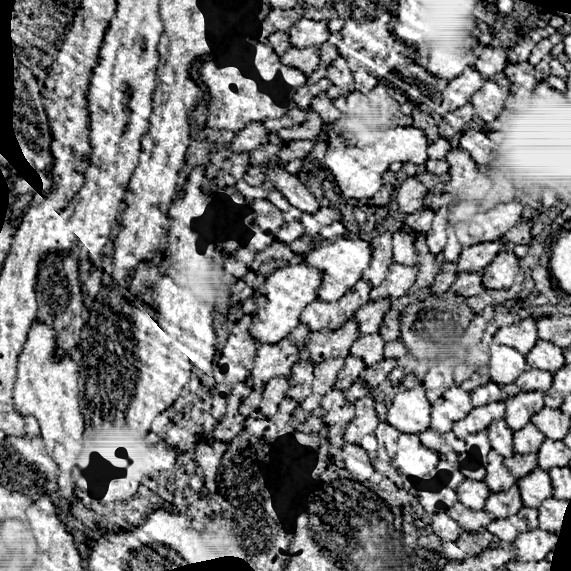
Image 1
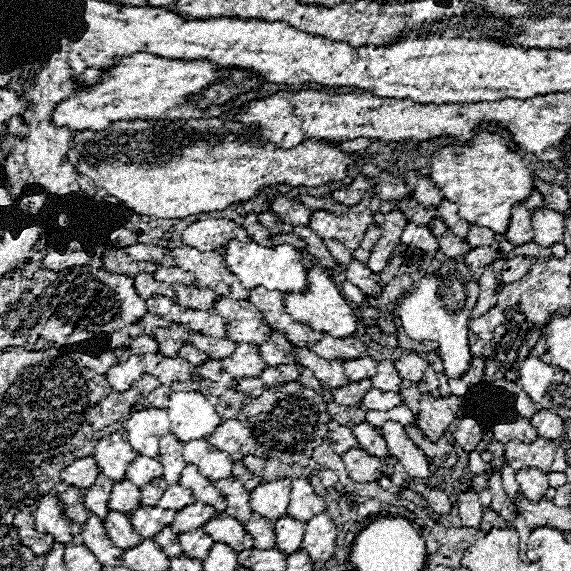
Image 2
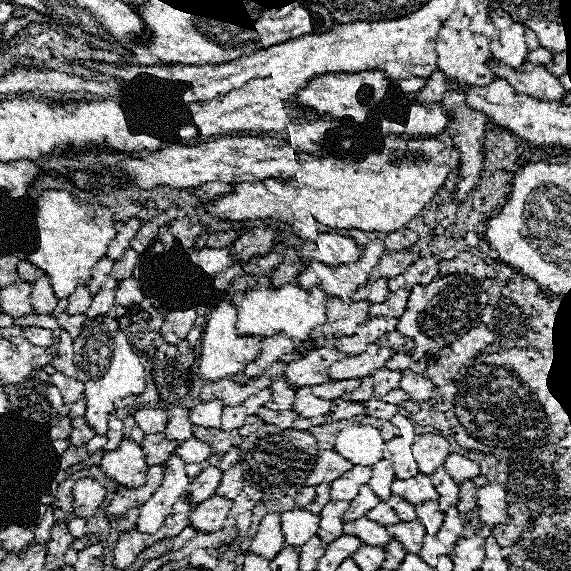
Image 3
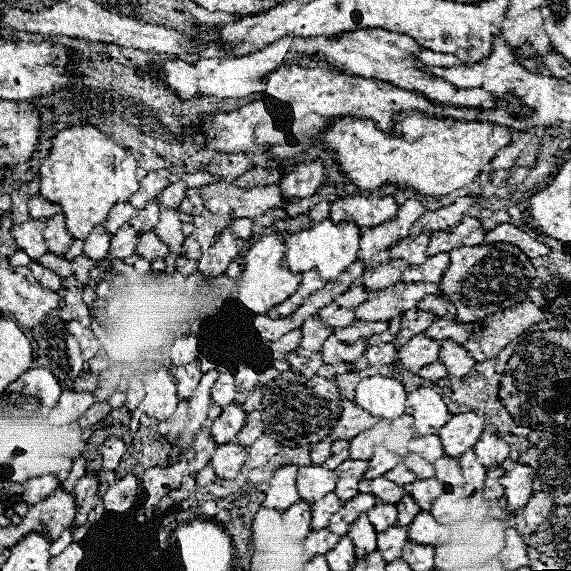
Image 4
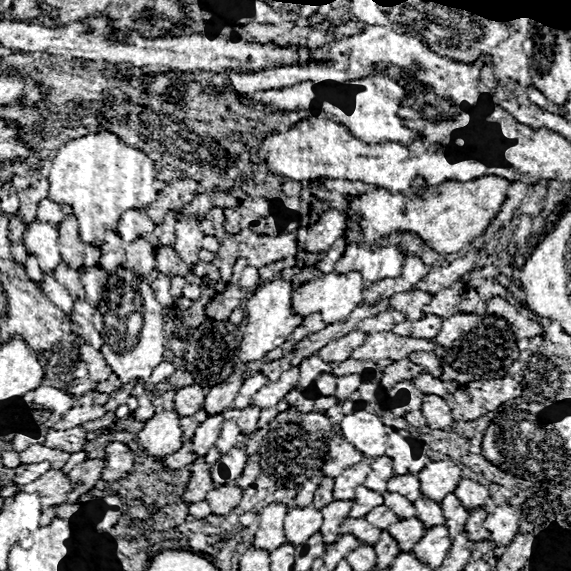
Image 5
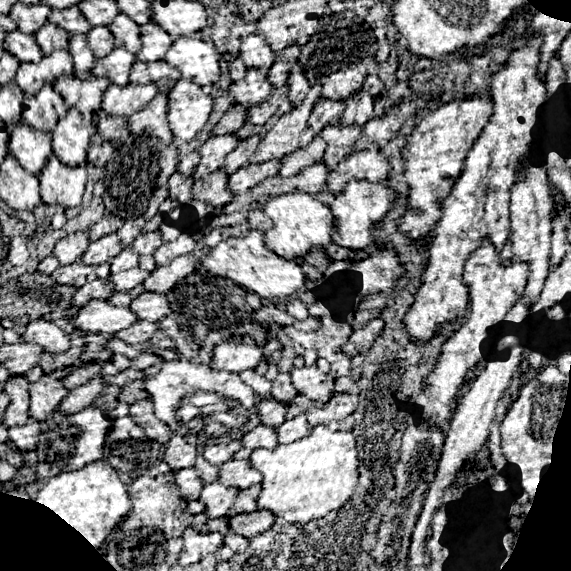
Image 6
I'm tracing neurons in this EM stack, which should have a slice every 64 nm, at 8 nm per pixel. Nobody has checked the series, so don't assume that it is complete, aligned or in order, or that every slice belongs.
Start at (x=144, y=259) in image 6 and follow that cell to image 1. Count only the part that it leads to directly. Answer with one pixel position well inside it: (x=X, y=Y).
(x=426, y=264)

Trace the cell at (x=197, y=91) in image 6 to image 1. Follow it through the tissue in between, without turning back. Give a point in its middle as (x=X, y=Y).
(x=409, y=413)

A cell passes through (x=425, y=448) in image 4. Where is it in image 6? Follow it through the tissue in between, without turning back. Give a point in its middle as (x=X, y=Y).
(x=156, y=40)

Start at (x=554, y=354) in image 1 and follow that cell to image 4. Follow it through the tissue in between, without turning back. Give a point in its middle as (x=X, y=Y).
(x=297, y=516)

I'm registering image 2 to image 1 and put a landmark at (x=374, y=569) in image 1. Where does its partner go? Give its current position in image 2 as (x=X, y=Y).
(x=11, y=444)

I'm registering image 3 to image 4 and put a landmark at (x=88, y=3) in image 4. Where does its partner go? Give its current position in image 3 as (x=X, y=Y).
(x=30, y=59)

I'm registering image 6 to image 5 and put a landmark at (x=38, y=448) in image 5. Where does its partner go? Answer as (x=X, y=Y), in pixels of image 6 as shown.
(x=17, y=416)

